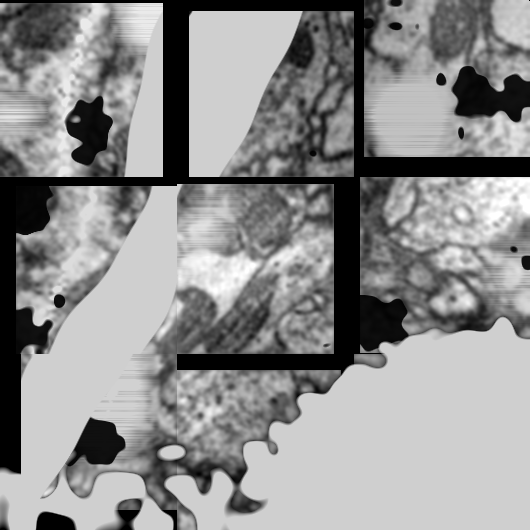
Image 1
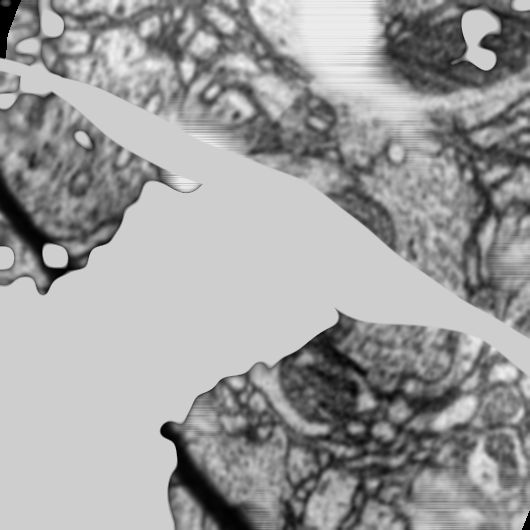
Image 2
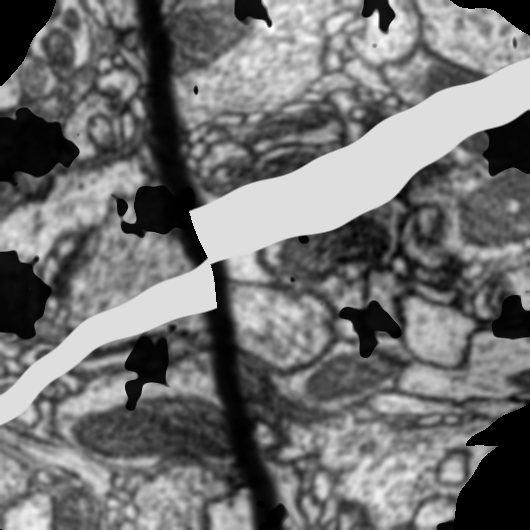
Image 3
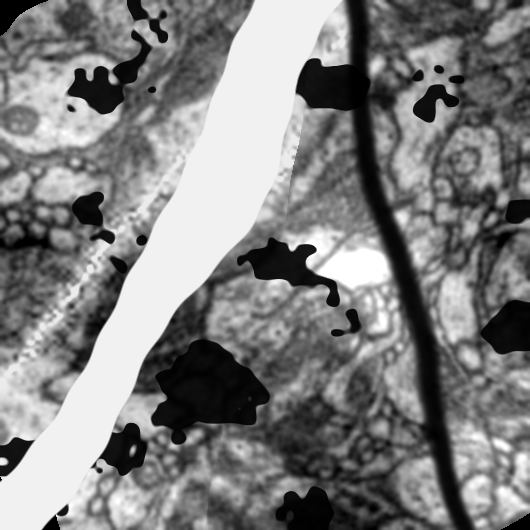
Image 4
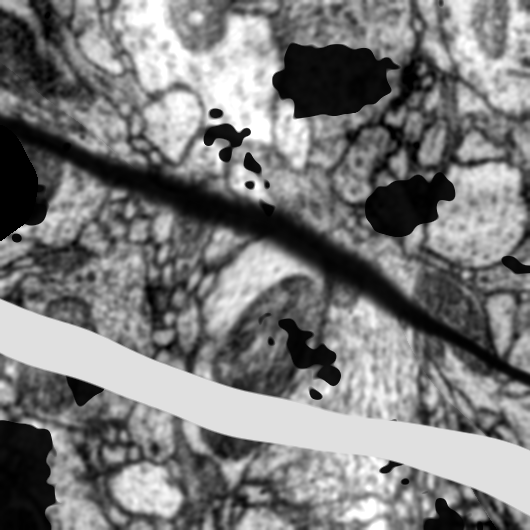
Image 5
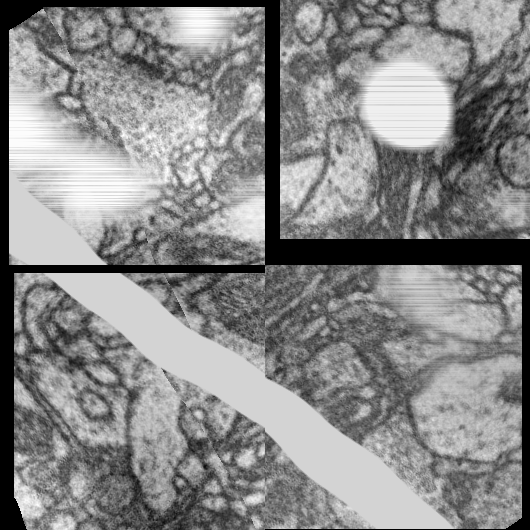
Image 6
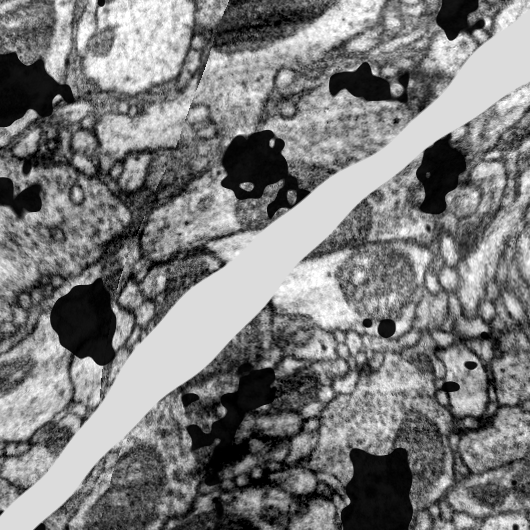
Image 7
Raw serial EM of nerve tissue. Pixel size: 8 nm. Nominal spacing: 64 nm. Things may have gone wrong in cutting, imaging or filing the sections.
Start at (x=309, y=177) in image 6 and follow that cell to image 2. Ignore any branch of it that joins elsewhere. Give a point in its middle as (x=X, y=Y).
(x=308, y=389)

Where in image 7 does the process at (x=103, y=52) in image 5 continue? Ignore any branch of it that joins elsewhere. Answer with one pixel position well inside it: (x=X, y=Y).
(x=47, y=455)

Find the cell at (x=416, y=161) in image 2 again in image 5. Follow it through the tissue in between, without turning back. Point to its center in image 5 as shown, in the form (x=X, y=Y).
(x=371, y=366)

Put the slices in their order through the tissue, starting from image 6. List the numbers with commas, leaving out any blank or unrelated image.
6, 4, 3, 7, 2, 1, 5

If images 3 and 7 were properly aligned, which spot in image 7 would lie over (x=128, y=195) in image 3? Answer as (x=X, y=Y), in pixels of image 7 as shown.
(x=410, y=182)

